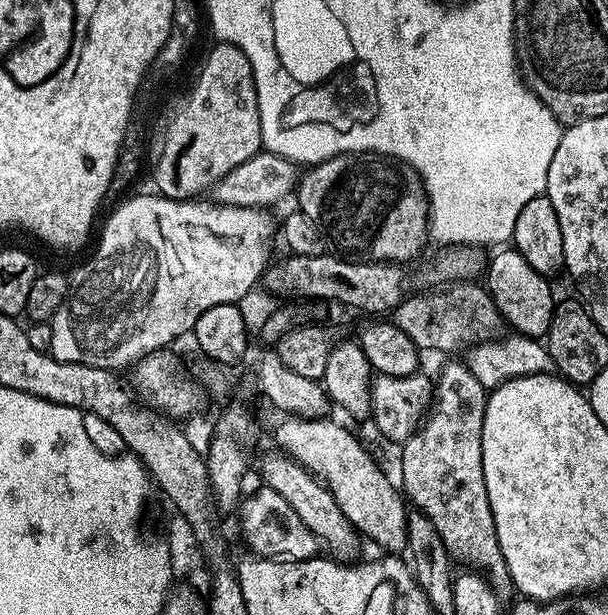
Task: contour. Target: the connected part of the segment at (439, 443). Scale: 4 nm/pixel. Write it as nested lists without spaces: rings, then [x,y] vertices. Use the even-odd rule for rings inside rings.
[[[453,362],[450,366],[445,366],[441,370],[441,375],[436,375],[435,385],[433,388],[433,400],[429,407],[429,413],[424,419],[422,425],[418,426],[417,430],[411,437],[404,442],[400,447],[401,450],[401,482],[404,495],[408,498],[410,503],[413,502],[418,511],[426,514],[433,524],[435,530],[439,532],[439,536],[443,540],[443,544],[449,550],[450,559],[461,562],[466,562],[466,567],[472,568],[476,573],[483,574],[487,581],[493,585],[494,592],[497,593],[498,598],[508,599],[508,594],[514,593],[513,581],[507,572],[507,560],[503,560],[503,548],[499,548],[499,536],[495,536],[495,520],[491,516],[491,504],[487,500],[487,484],[483,484],[483,416],[485,415],[485,400],[487,391],[483,388],[483,384],[479,384],[479,380],[475,380],[475,376],[469,370],[468,365]]]

